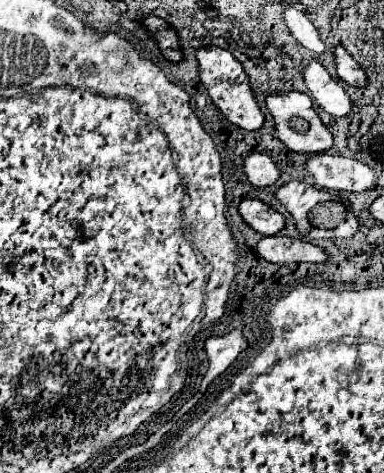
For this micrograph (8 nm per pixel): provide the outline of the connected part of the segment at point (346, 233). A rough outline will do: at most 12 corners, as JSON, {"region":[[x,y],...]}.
{"region":[[346,212],[346,222],[336,228],[336,238],[352,238],[358,232],[354,212]]}

